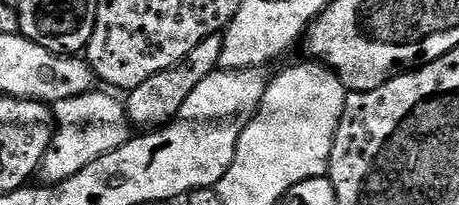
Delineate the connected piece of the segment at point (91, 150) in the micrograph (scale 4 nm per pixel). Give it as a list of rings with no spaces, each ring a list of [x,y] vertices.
[[[93,89],[84,95],[66,97],[66,101],[54,104],[54,130],[50,149],[46,149],[46,157],[42,157],[38,172],[45,184],[60,183],[74,177],[74,173],[98,161],[98,157],[106,157],[106,153],[114,153],[114,149],[128,143],[130,124],[125,104],[121,100],[119,103],[115,94],[104,91]]]

